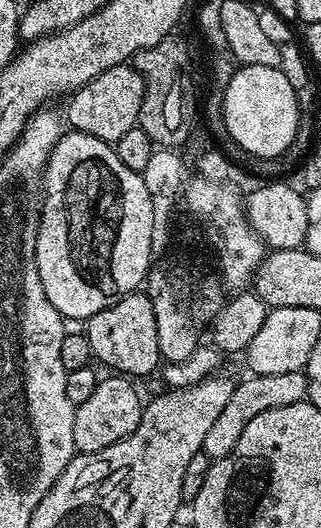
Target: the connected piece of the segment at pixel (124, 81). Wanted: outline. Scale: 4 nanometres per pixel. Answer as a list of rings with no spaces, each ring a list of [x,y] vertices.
[[[122,64],[115,68],[107,68],[107,72],[99,72],[95,80],[83,84],[68,95],[69,107],[63,110],[63,118],[72,129],[116,144],[119,136],[131,132],[131,128],[138,125],[144,95],[145,77],[138,72],[136,66]]]

